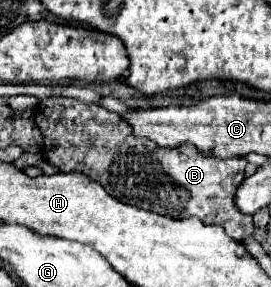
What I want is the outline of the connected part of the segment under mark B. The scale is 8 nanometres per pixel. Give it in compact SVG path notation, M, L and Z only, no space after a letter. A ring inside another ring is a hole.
M44 99L36 109L36 123L44 135L44 157L60 171L78 171L98 181L118 201L138 209L154 211L172 219L198 217L208 225L220 225L236 239L244 241L254 233L252 215L244 215L234 205L234 193L242 183L246 169L244 157L214 159L200 155L190 143L164 149L148 139L138 139L130 133L130 125L120 115L84 103L78 99ZM114 163L114 175L110 165Z

